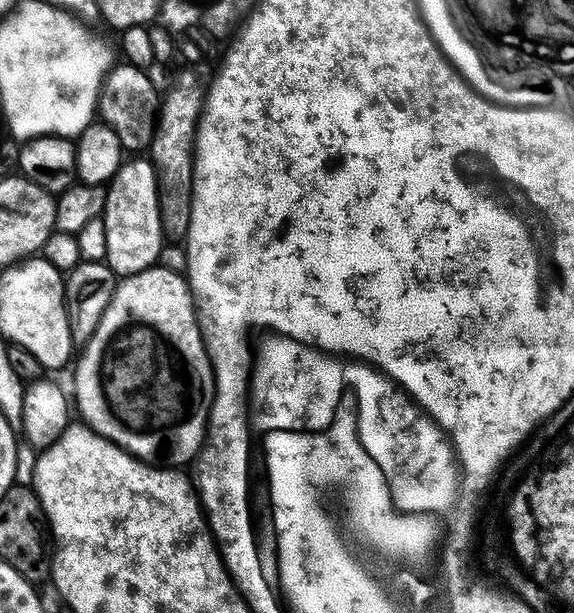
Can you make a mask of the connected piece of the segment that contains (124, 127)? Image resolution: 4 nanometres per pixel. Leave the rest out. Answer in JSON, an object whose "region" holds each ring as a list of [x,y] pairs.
{"region":[[[131,65],[123,66],[117,66],[105,80],[105,87],[100,95],[98,115],[118,133],[125,152],[144,153],[151,148],[156,136],[156,129],[160,122],[162,95],[161,92],[156,92],[151,74],[147,70],[140,70]]]}

